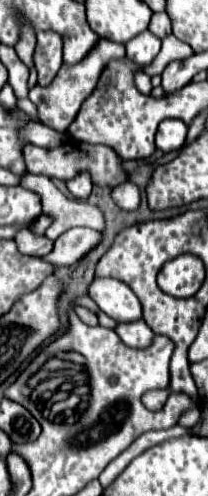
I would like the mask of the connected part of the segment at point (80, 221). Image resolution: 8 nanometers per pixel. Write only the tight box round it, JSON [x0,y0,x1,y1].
[22,173,104,239]

